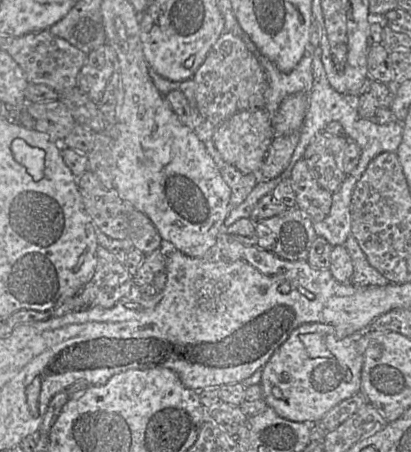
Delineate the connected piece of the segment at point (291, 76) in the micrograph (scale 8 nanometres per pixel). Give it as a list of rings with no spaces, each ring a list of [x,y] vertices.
[[[243,34],[242,39],[264,70],[267,80],[265,109],[270,116],[276,113],[279,105],[288,95],[297,92],[304,92],[309,95],[313,83],[312,62],[315,51],[313,45],[307,44],[305,53],[294,70],[283,73],[268,57],[260,52],[247,34]]]

